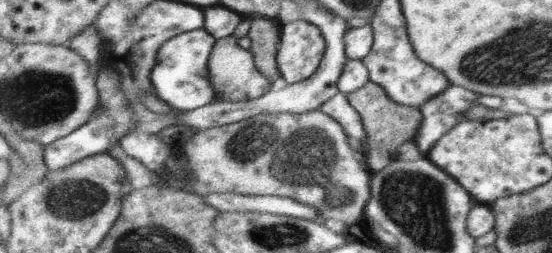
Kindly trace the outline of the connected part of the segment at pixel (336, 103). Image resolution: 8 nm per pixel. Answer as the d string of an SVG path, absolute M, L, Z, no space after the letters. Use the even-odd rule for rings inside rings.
M336 93L319 108L324 114L331 116L338 124L343 125L344 132L356 144L366 138L362 130L362 120L358 110L350 103L350 98L344 93Z

